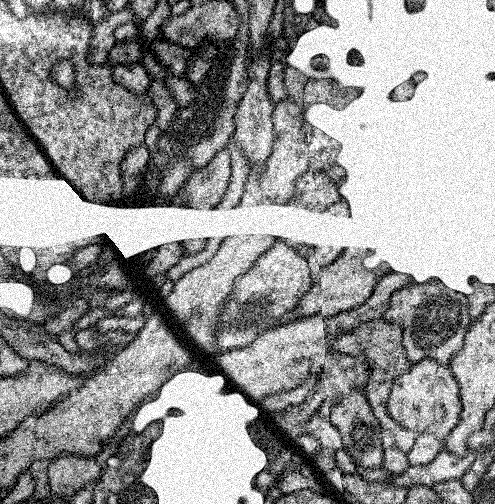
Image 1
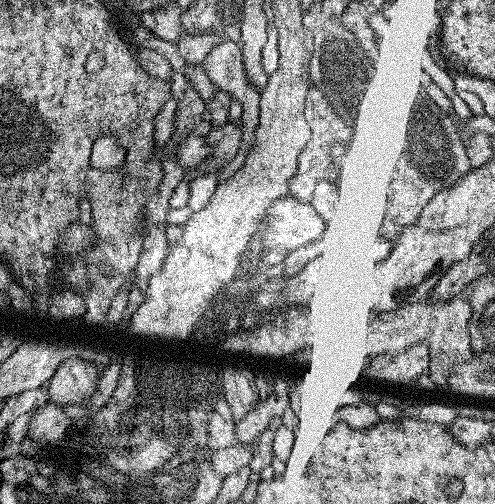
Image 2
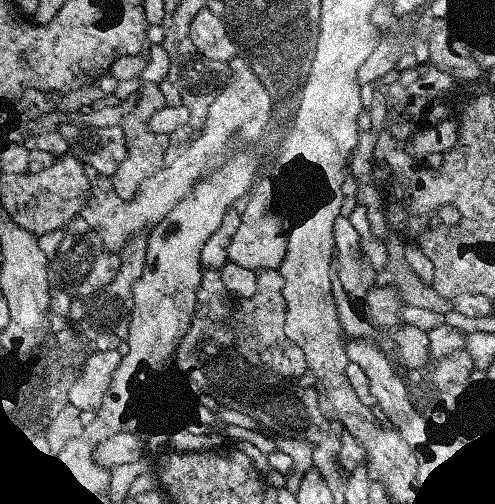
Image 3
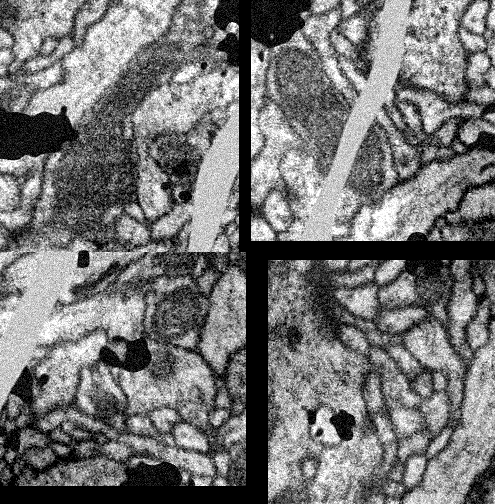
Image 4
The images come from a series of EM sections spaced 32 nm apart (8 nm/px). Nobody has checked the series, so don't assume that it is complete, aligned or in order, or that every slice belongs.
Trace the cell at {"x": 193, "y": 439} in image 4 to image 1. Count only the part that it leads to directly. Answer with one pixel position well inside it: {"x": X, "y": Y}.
{"x": 427, "y": 449}

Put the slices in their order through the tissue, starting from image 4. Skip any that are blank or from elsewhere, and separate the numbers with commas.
4, 2, 3, 1

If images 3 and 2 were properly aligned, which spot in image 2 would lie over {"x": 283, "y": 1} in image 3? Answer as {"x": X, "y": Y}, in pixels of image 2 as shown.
{"x": 157, "y": 374}

